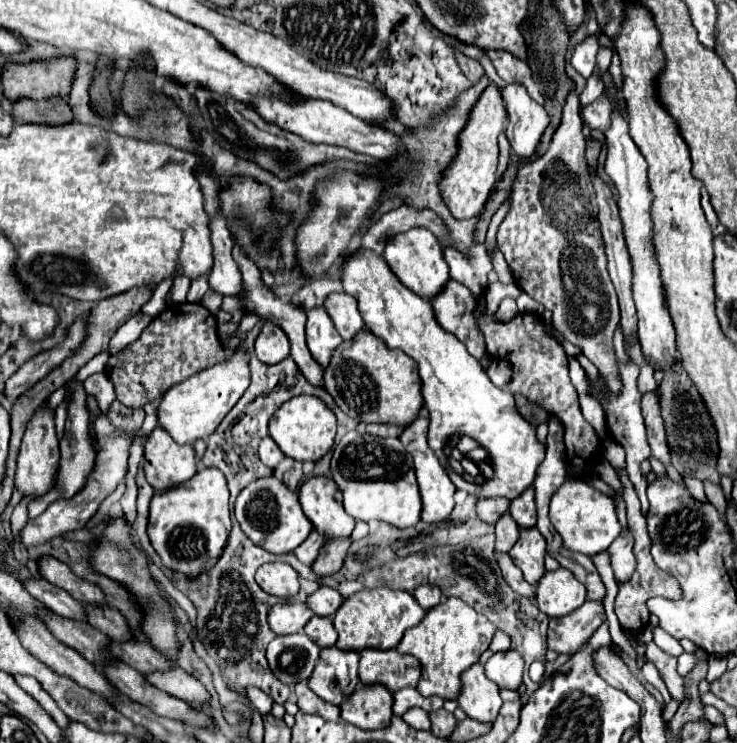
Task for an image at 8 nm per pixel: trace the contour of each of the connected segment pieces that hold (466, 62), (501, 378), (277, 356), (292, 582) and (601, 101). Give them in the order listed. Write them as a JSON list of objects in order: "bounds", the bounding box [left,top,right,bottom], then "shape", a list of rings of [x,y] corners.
[{"bounds":[455,52,485,84],"shape":[[[455,52],[457,54],[457,62],[459,62],[459,66],[461,66],[461,70],[463,70],[463,74],[475,84],[475,82],[479,82],[483,76],[485,76],[485,72],[483,72],[483,68],[481,68],[481,64],[477,62],[477,60],[473,60],[473,58],[467,58],[465,54],[461,54],[461,52]]]},{"bounds":[486,359,511,388],"shape":[[[494,359],[486,373],[495,386],[507,388],[509,378],[511,378],[511,370],[509,370],[507,362],[501,362],[501,359]]]},{"bounds":[255,322,289,364],"shape":[[[265,322],[255,338],[255,354],[265,364],[277,364],[289,356],[289,338],[273,322]]]},{"bounds":[255,562,299,598],"shape":[[[269,562],[263,564],[255,574],[257,584],[267,594],[279,598],[293,598],[299,592],[299,576],[297,572],[283,562]]]},{"bounds":[583,96,611,132],"shape":[[[599,96],[595,102],[583,108],[583,116],[589,122],[589,126],[599,128],[601,132],[605,130],[605,126],[609,126],[609,114],[611,114],[611,104],[605,96]]]}]

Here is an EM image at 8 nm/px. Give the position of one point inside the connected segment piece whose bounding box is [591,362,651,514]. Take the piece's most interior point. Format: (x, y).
(623, 412)

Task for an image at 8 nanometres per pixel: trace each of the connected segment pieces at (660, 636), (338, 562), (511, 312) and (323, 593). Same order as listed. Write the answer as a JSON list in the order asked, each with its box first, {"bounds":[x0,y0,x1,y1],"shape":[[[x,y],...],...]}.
[{"bounds":[653,627,684,657],"shape":[[[660,627],[654,629],[653,640],[660,649],[672,656],[678,657],[684,652],[679,640],[673,638]]]},{"bounds":[313,538,353,578],"shape":[[[339,538],[339,540],[329,540],[323,544],[321,554],[317,556],[317,560],[313,562],[313,572],[323,578],[323,576],[331,576],[335,572],[341,570],[343,566],[343,558],[347,554],[347,548],[353,540],[351,538]]]},{"bounds":[495,298,519,320],"shape":[[[505,298],[505,300],[501,300],[501,304],[499,304],[499,310],[495,312],[495,316],[499,318],[499,320],[511,320],[515,314],[517,314],[519,310],[517,310],[517,304],[515,304],[515,300],[513,298]]]},{"bounds":[307,586,343,616],"shape":[[[321,586],[315,594],[307,598],[307,606],[317,616],[333,616],[341,604],[343,604],[343,596],[335,588],[329,588],[329,586]]]}]

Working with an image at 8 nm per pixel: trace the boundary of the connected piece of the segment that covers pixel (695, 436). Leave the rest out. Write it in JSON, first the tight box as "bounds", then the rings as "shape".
{"bounds":[661,358,721,484],"shape":[[[679,358],[673,364],[673,370],[665,374],[665,382],[661,382],[661,416],[665,420],[667,440],[671,446],[673,466],[685,478],[697,478],[701,482],[719,484],[721,478],[717,474],[717,436],[713,434],[713,422],[709,422],[709,414],[705,414],[705,406],[701,406],[701,398],[697,398],[697,390],[685,372],[681,370]]]}

